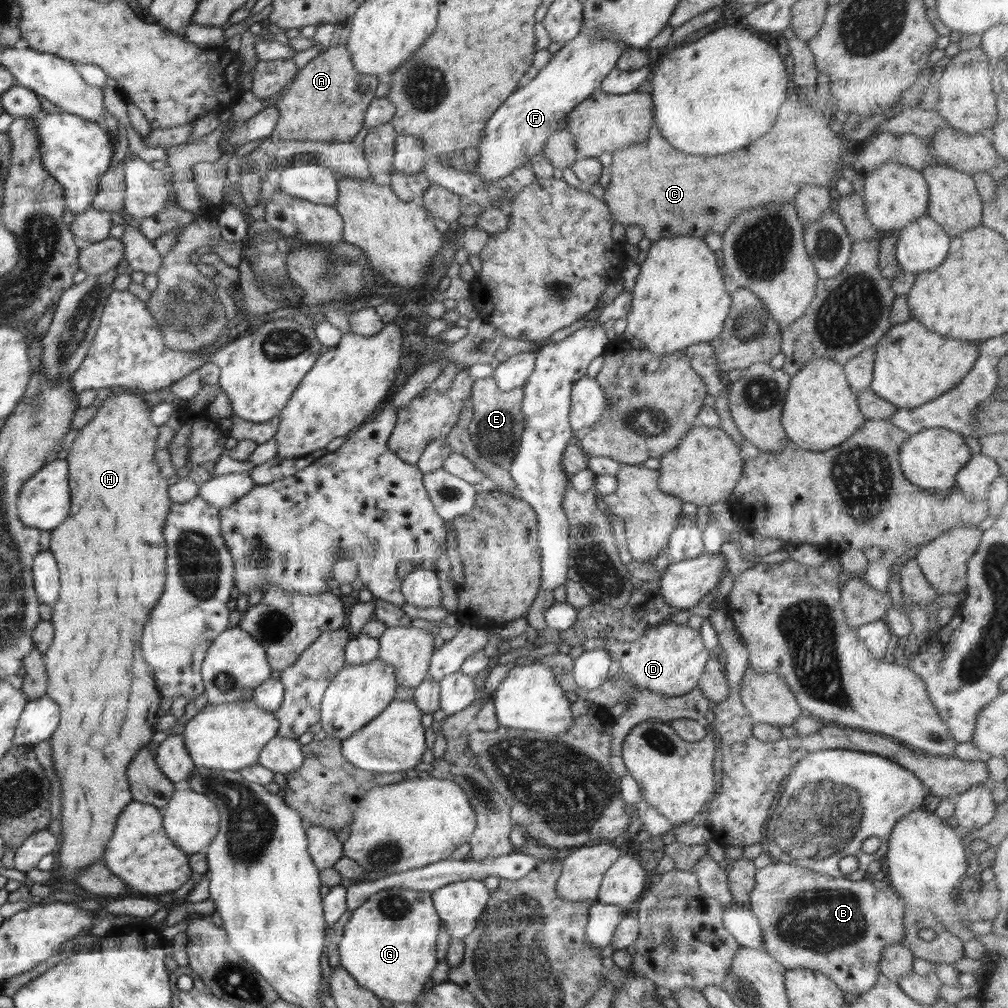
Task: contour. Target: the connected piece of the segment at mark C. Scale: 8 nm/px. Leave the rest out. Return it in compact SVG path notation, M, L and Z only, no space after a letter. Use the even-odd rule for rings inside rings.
M790 100L788 104L784 102L782 108L779 108L776 124L770 127L766 136L761 136L756 142L736 152L722 156L690 156L678 152L660 134L656 121L652 120L646 144L632 145L613 153L612 177L602 200L607 203L614 223L619 222L624 227L638 224L644 233L643 238L650 241L692 234L703 237L714 232L721 235L732 224L732 218L736 218L743 210L768 203L792 203L795 194L803 186L818 185L829 188L839 175L840 168L849 164L856 143L840 137L839 127L834 126L831 118L824 116L816 104L814 108L818 110L812 110L806 100L802 100L800 104L796 104L794 100ZM790 104L794 104L790 110L790 116L794 116L794 120L786 120L786 108Z

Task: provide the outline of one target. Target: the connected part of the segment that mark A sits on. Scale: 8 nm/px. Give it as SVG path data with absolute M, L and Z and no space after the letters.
M331 44L312 58L291 80L274 108L280 113L271 138L349 142L364 125L364 113L375 98L381 78L354 68L347 45Z

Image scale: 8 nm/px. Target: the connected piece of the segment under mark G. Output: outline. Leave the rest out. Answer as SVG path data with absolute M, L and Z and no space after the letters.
M392 887L379 890L352 911L342 940L337 944L340 967L353 976L362 988L380 998L388 998L392 1002L414 1002L430 984L430 974L439 962L437 938L441 924L428 889Z

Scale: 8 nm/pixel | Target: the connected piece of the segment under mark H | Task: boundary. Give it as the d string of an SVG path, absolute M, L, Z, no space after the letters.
M121 390L119 394L113 394L107 400L98 400L101 406L97 410L96 415L79 430L78 437L69 448L70 453L65 459L69 467L70 494L72 494L72 508L68 518L62 522L62 528L54 528L52 530L52 542L50 542L50 552L54 554L60 572L60 602L54 606L54 614L52 614L52 624L56 630L56 636L50 644L50 648L43 653L45 661L45 669L48 675L48 686L46 696L58 702L60 706L60 726L50 736L51 744L51 763L54 764L54 770L62 782L62 812L60 812L60 826L62 827L62 845L60 846L60 854L58 854L58 874L66 880L77 878L86 867L94 865L98 862L98 858L104 856L104 848L116 828L116 820L122 814L122 810L133 802L129 781L126 780L126 768L139 754L140 748L144 748L150 738L153 738L154 730L156 730L156 722L159 722L160 703L162 696L157 689L157 684L154 684L154 674L150 670L150 666L144 662L144 658L140 656L140 638L142 638L142 628L148 620L150 610L156 606L162 590L165 588L165 580L167 575L166 559L167 548L166 539L163 535L163 528L166 522L166 515L170 512L171 498L168 496L168 482L159 471L158 461L154 461L154 456L157 455L158 448L156 440L158 436L158 427L152 422L152 410L148 409L144 398L140 398L138 394Z

